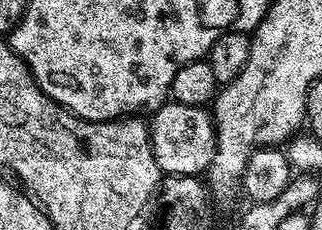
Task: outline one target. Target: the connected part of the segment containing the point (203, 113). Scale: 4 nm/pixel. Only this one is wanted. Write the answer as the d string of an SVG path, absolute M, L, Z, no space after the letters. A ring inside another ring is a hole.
M168 100L161 108L153 111L149 119L148 129L152 152L156 156L156 164L163 175L193 174L202 176L210 169L210 161L214 159L214 122L209 109L201 106L189 106Z

